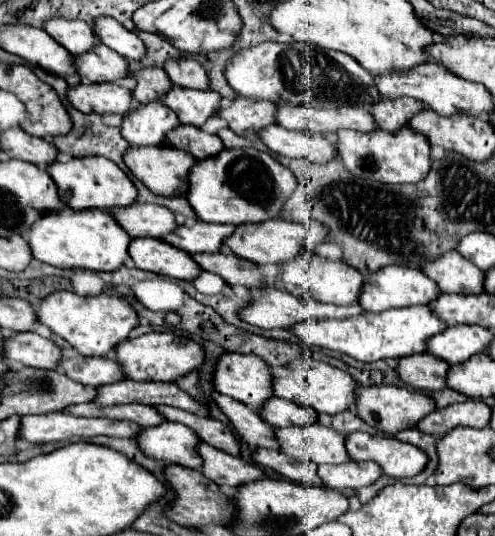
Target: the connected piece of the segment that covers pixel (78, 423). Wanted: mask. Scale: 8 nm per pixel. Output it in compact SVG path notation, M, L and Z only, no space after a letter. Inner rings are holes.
M64 412L54 414L38 414L38 416L22 416L20 420L20 440L32 444L44 442L60 442L68 440L70 436L120 436L120 438L134 438L140 426L134 422L120 422L108 418L78 418Z

